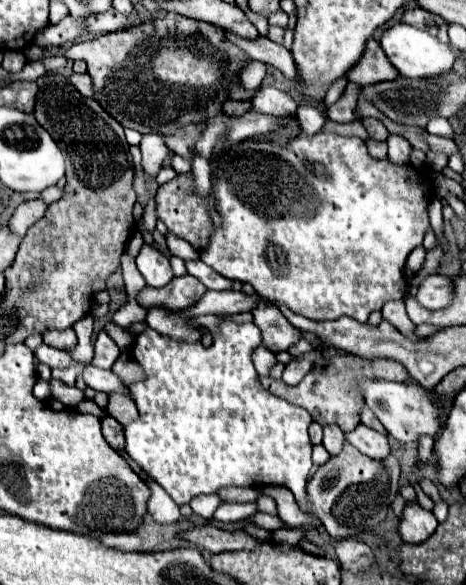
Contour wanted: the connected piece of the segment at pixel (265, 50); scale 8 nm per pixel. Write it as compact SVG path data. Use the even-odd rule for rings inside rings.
M224 29L226 37L230 37L230 41L234 41L234 45L238 45L242 51L248 53L250 59L256 59L256 61L262 61L262 63L268 63L268 65L274 65L276 69L280 69L284 73L284 77L288 77L290 81L296 81L298 79L298 73L296 73L296 63L292 59L292 53L282 47L282 45L276 45L274 41L266 39L266 37L256 37L256 39L244 39L244 37L238 37L236 33Z

